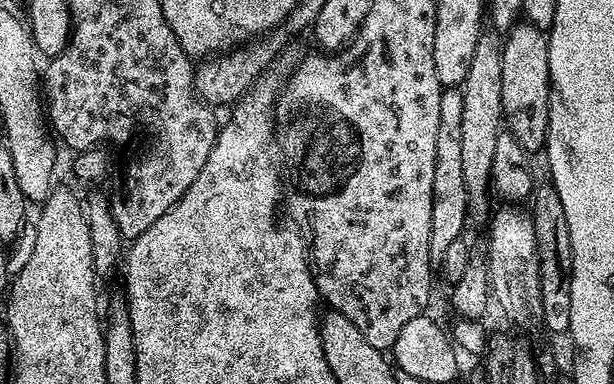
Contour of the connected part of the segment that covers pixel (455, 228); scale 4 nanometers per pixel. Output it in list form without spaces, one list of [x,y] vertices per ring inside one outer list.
[[[443,90],[440,97],[440,133],[436,133],[436,177],[432,177],[432,233],[428,237],[430,258],[440,261],[444,253],[452,246],[452,241],[463,238],[466,223],[468,224],[468,195],[464,189],[464,169],[460,166],[460,124],[464,114],[464,101],[461,90]]]

